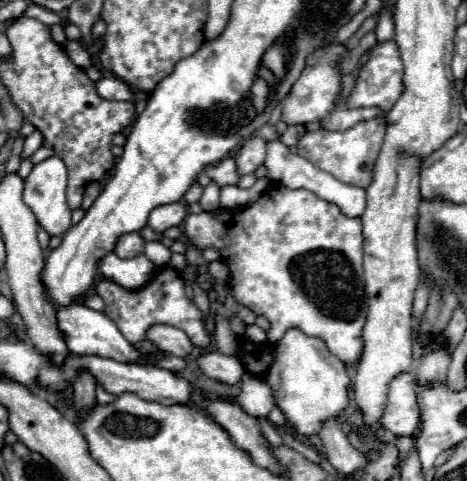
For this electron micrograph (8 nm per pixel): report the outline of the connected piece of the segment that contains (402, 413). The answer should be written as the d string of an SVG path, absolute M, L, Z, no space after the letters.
M402 373L390 383L388 405L380 423L394 435L412 435L418 427L420 411L414 395L414 375Z

